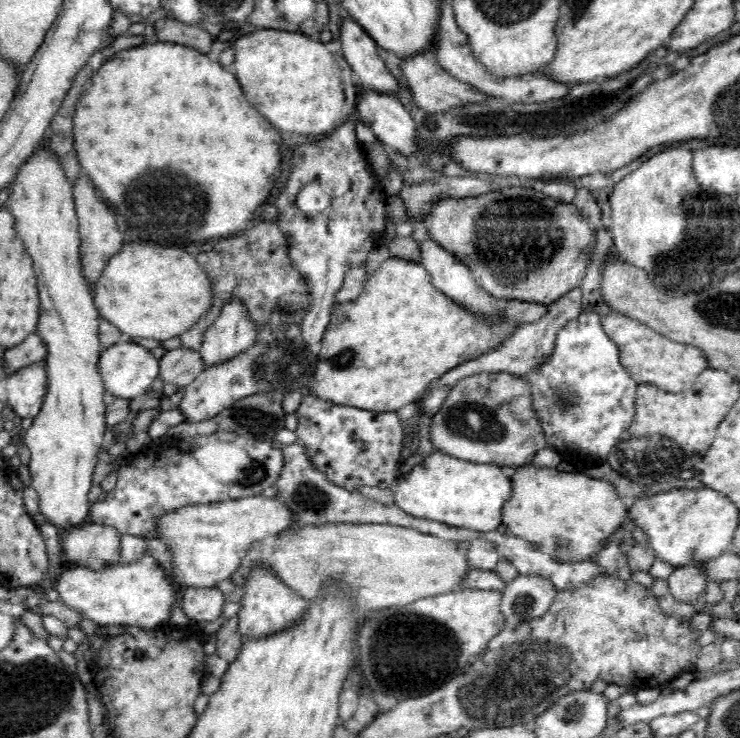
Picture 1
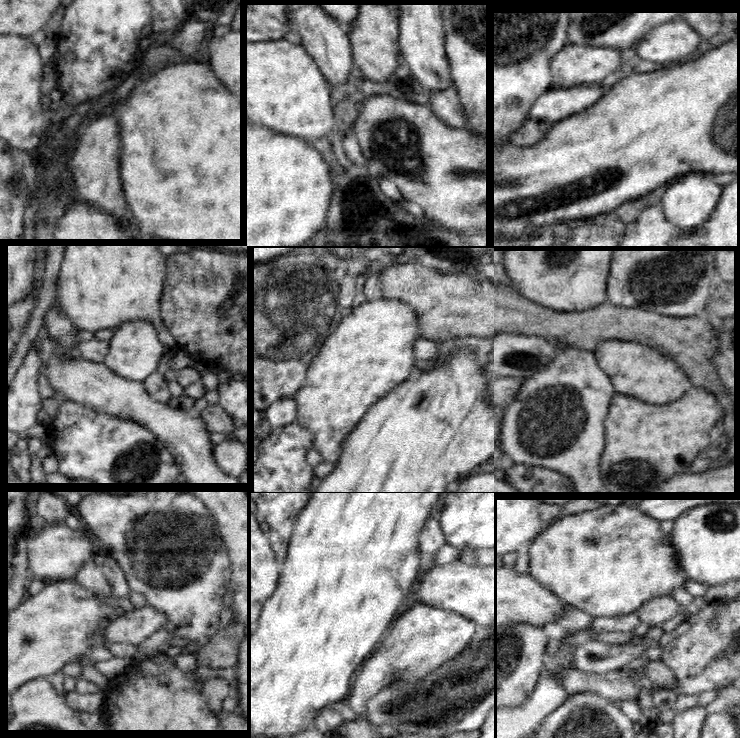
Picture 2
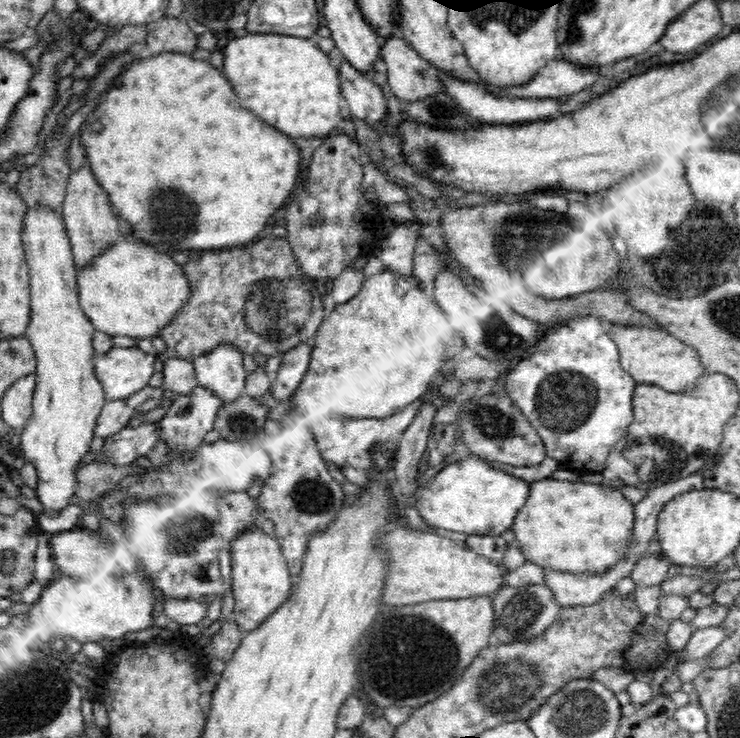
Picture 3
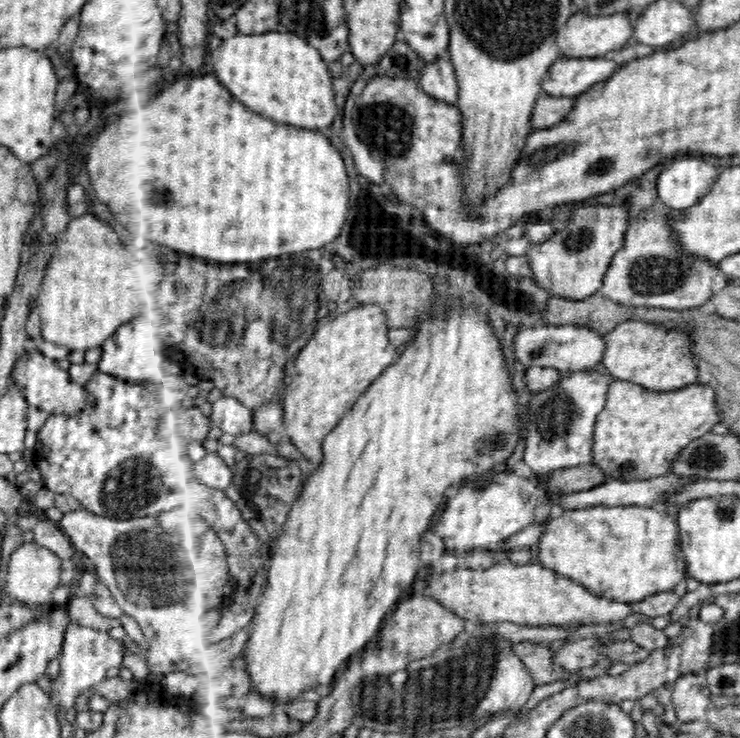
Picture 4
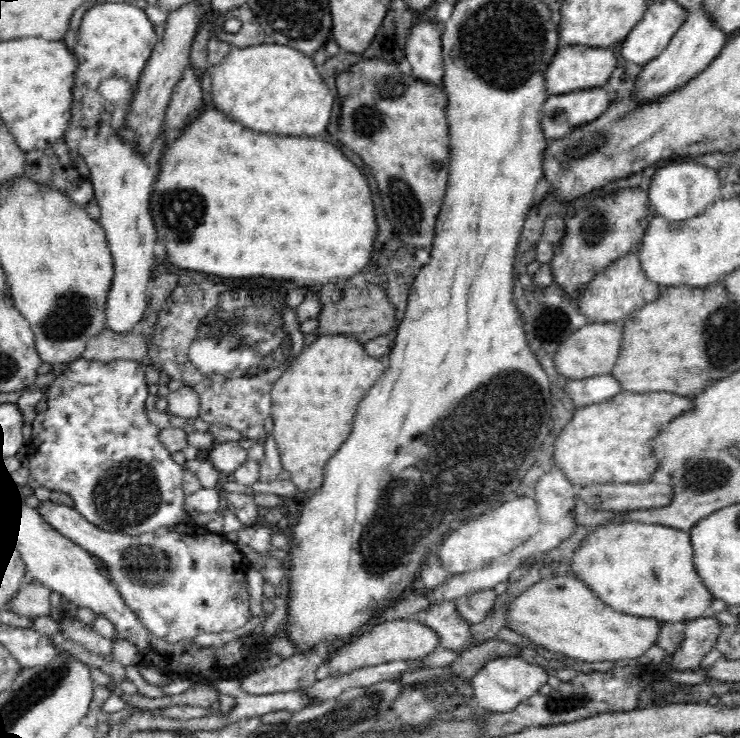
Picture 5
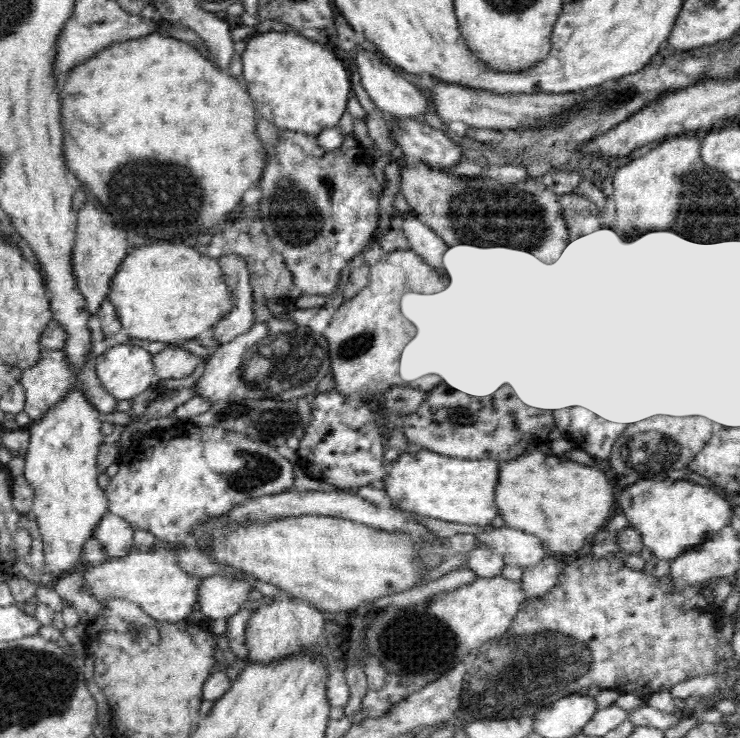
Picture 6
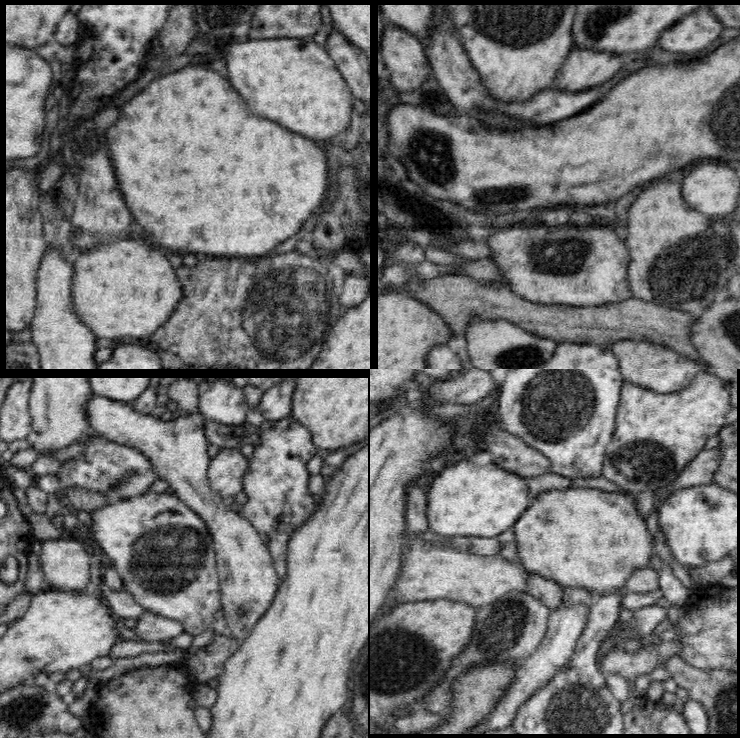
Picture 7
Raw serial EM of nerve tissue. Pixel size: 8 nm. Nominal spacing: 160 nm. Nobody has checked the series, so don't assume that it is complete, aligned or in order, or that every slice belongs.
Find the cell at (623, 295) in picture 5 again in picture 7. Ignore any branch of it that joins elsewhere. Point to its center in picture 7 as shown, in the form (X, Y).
(681, 260)

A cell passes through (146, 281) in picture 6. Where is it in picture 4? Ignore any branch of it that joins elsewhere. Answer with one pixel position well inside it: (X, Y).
(89, 290)

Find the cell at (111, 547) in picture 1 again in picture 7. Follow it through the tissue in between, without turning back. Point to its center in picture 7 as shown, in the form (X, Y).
(65, 564)

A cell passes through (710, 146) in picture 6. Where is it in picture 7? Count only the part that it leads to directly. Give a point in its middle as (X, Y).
(713, 189)

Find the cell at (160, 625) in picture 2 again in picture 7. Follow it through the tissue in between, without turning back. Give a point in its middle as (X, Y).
(151, 627)

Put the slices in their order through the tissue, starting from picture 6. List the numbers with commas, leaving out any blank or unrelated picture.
6, 1, 3, 7, 2, 4, 5

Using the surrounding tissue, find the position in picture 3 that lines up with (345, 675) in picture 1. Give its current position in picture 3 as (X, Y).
(348, 673)

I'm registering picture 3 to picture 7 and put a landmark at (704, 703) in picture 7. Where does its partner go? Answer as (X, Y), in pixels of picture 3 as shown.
(711, 706)

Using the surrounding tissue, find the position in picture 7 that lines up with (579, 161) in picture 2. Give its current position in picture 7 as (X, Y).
(590, 152)

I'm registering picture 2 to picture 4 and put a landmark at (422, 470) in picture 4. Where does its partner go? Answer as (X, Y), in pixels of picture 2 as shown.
(430, 477)

